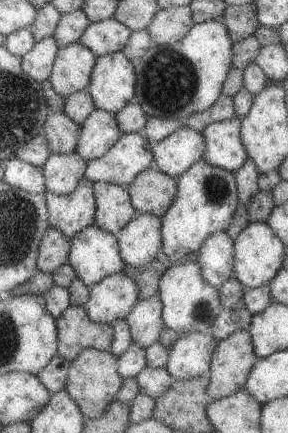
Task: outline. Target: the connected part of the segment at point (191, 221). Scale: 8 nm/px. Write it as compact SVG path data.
M203 160L186 169L176 178L174 198L159 218L161 251L168 258L167 263L193 257L210 235L224 232L238 205L232 172L207 165Z

